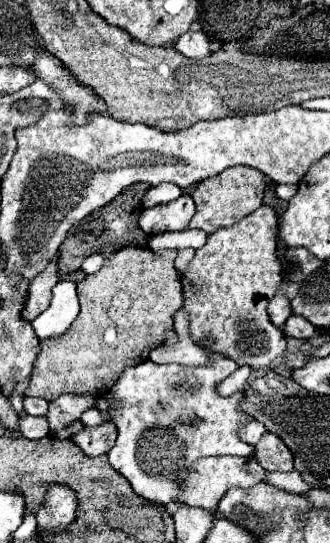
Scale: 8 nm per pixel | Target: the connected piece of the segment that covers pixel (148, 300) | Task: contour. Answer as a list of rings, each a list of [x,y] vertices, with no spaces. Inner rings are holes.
[[[127,246],[107,258],[99,272],[81,280],[77,284],[81,312],[65,334],[41,342],[41,350],[37,354],[25,396],[39,396],[49,402],[67,392],[91,394],[95,398],[101,398],[111,390],[111,386],[117,382],[127,366],[145,362],[149,358],[149,352],[165,342],[167,332],[173,330],[173,316],[183,306],[181,276],[175,268],[175,256],[175,250],[165,250],[157,254],[153,250],[149,252],[149,248]]]

